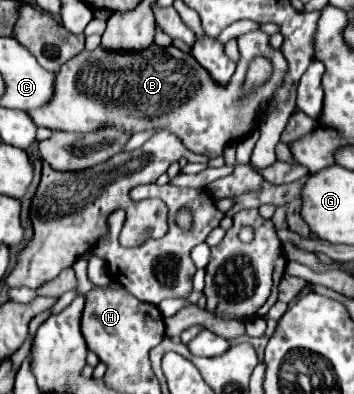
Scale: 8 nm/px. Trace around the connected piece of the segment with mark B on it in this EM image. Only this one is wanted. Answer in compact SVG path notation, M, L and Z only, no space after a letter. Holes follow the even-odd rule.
M262 30L238 36L238 50L240 60L228 84L218 84L192 54L176 46L164 48L152 44L144 50L128 52L106 50L104 46L98 46L92 52L82 50L58 70L52 100L44 108L30 110L28 114L36 126L76 134L88 134L102 128L124 130L130 136L146 130L168 130L170 134L176 134L194 154L216 158L222 154L226 144L240 142L258 128L260 104L274 98L276 90L284 82L284 74L288 72L286 58L280 50L270 46L270 36ZM254 56L270 58L274 72L270 80L258 88L256 100L250 96L240 102L240 86L244 82L248 62Z

